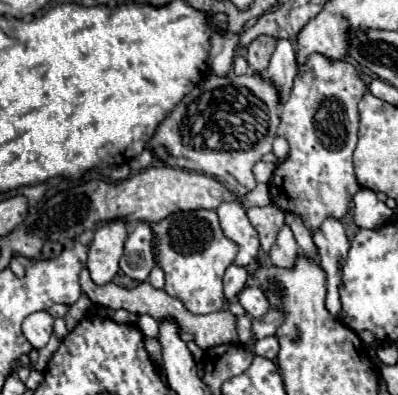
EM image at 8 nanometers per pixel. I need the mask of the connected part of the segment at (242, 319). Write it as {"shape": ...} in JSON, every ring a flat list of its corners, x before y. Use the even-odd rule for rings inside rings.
{"shape":[[238,316,236,332,238,332,242,344,250,344,250,318,248,316]]}

